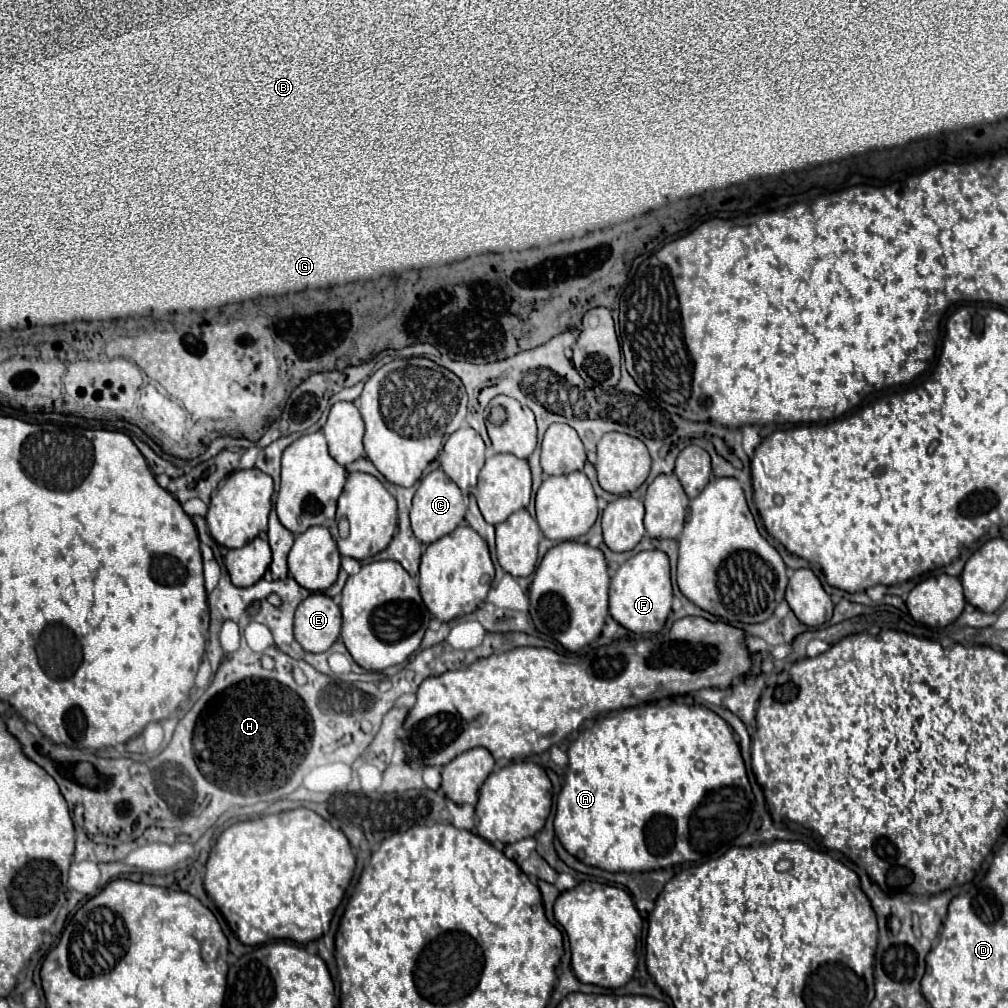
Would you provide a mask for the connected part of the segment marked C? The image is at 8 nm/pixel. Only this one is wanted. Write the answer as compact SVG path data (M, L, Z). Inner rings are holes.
M435 469L421 479L419 489L413 497L413 507L411 507L413 533L421 543L429 545L429 543L441 539L443 535L451 533L465 519L465 511L467 511L467 503L463 499L463 493L459 491L459 487L441 469Z

